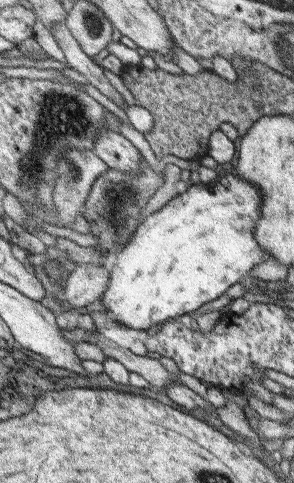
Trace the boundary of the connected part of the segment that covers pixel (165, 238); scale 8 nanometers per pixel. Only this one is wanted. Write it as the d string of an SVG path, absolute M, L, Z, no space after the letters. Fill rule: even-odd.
M219 175L213 183L207 184L192 181L185 192L147 215L131 233L129 243L115 252L117 259L109 270L109 283L101 293L101 304L115 316L117 325L151 332L167 318L189 313L221 297L253 265L267 258L257 240L253 240L253 225L261 214L258 189L237 176Z

